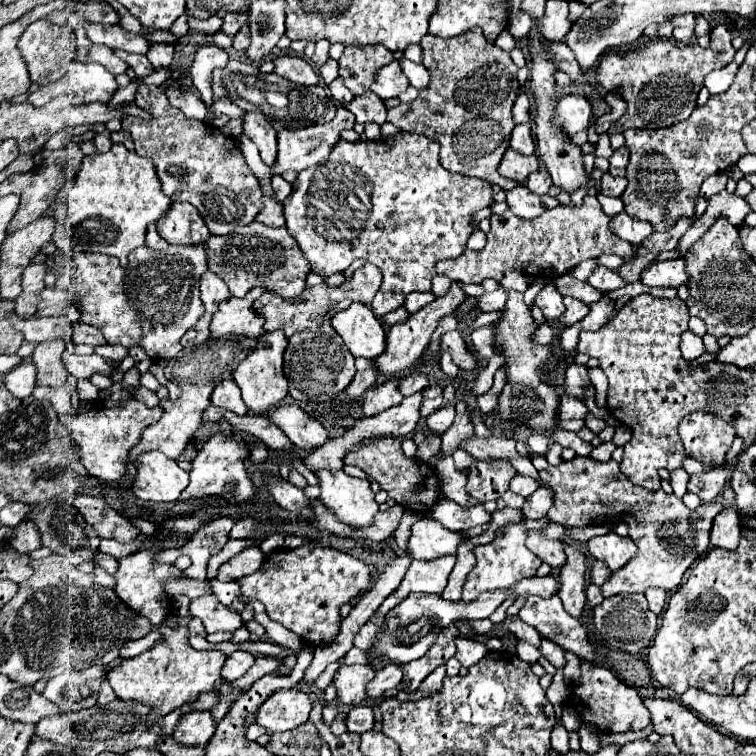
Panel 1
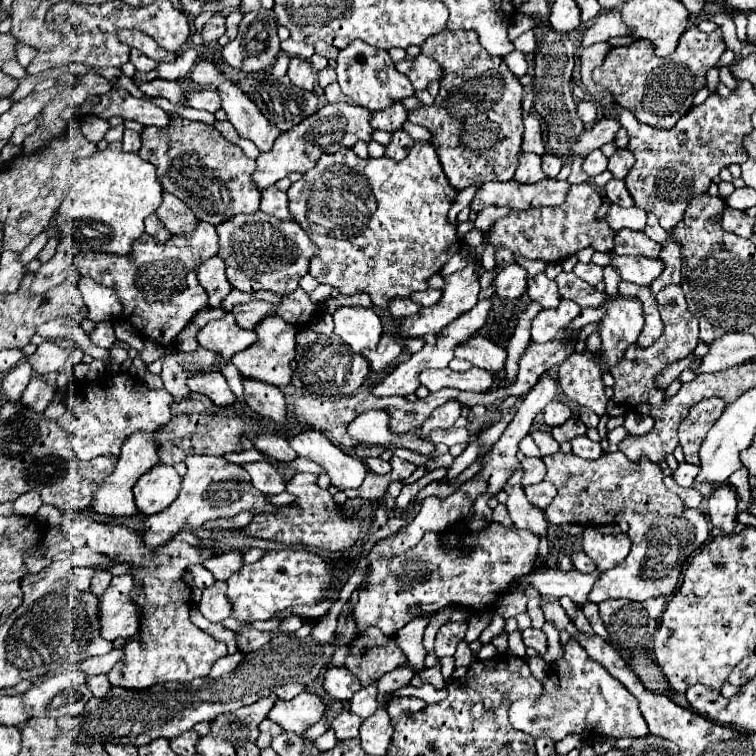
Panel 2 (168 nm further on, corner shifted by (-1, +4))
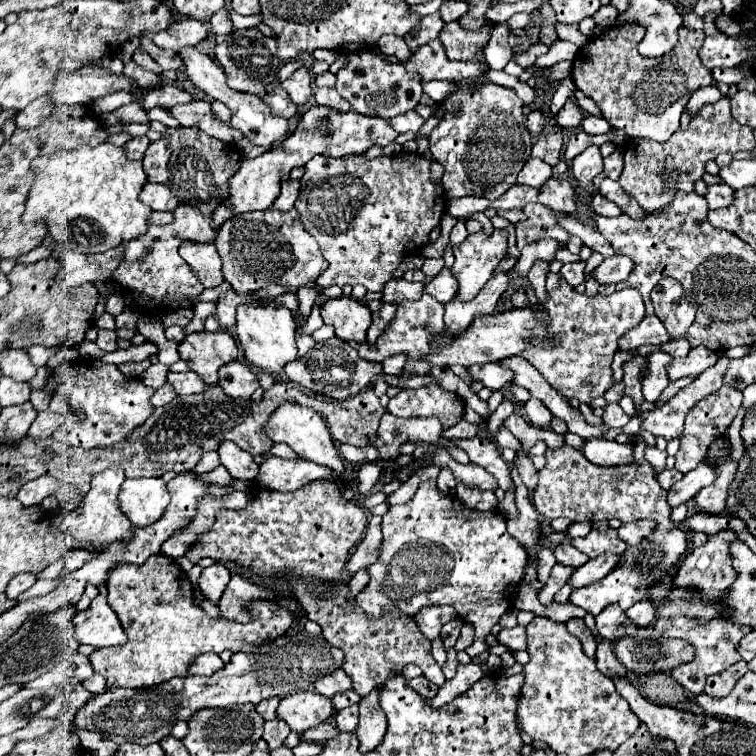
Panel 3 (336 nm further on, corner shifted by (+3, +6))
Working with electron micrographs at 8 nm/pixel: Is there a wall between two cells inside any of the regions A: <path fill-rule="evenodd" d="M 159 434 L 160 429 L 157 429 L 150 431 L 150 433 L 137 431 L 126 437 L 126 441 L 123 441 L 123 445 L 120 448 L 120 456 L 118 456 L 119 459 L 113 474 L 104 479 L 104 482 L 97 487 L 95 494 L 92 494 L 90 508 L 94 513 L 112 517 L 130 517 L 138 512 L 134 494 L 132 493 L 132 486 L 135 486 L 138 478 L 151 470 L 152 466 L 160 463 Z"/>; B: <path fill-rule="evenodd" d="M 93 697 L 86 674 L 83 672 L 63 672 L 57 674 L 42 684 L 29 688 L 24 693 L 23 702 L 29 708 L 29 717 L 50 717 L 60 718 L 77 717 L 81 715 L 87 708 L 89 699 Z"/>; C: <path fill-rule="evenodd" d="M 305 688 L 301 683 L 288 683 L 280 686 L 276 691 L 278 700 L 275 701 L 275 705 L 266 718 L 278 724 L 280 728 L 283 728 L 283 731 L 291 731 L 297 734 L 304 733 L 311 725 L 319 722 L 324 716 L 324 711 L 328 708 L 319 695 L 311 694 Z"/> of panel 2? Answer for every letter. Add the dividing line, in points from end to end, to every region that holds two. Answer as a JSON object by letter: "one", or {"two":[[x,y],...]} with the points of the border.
{"A":"one","B":"one","C":{"two":[[305,691],[297,693],[291,699],[278,698]]}}

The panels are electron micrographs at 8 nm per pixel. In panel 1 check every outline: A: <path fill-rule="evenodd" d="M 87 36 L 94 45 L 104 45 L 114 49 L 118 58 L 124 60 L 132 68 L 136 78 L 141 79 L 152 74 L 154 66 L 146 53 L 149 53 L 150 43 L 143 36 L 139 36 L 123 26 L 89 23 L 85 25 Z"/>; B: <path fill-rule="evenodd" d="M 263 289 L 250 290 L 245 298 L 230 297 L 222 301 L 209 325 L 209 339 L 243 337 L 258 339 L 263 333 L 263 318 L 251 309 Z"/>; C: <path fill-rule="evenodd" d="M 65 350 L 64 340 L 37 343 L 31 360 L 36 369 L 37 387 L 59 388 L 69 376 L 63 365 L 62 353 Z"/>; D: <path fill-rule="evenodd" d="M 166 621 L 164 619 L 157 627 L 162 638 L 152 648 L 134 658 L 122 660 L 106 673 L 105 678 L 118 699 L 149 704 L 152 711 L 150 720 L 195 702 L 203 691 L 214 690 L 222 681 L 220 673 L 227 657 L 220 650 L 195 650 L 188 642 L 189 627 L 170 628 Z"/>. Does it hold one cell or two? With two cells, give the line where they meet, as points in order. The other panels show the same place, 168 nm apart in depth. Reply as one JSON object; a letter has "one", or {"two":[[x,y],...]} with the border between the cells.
{"A":{"two":[[114,50],[122,49],[144,55]]},"B":"one","C":"one","D":"one"}

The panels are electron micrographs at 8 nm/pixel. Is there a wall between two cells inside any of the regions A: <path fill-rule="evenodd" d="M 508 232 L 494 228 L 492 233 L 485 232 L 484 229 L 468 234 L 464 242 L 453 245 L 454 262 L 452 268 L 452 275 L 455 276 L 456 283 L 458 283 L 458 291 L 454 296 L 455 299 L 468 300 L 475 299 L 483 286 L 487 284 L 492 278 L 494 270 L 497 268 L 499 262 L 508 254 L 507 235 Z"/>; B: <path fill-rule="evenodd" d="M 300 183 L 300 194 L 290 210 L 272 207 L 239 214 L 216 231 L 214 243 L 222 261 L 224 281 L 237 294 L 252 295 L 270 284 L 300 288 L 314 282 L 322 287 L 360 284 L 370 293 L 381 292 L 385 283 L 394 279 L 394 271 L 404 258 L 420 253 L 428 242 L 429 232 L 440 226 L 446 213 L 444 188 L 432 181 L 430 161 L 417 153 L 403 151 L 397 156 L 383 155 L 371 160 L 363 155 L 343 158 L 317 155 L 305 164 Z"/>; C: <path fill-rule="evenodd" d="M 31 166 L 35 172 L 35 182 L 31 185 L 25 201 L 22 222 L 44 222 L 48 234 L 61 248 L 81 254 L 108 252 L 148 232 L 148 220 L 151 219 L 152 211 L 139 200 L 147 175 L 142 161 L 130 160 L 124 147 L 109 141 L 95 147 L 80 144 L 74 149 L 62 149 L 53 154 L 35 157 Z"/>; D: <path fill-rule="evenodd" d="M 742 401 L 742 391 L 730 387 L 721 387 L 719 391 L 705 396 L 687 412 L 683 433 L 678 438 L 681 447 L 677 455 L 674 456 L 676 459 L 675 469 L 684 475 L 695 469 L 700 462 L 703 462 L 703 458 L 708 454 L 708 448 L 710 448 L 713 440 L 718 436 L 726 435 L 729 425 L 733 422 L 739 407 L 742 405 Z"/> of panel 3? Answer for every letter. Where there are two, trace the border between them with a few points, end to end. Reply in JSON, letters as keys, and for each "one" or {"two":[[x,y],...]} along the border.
{"A":"one","B":{"two":[[294,206],[303,227],[318,243],[319,251],[327,262],[316,281]]},"C":"one","D":"one"}

